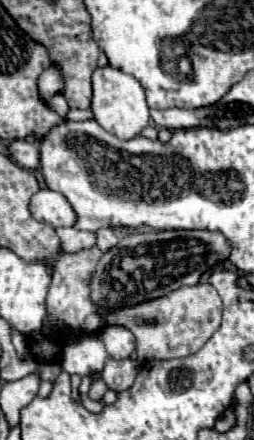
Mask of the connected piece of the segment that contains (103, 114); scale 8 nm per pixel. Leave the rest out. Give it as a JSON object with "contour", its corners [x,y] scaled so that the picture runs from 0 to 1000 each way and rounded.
{"contour":[[[437,148],[382,152],[366,166],[366,234],[358,234],[374,275],[429,302],[469,316],[524,316],[587,284],[587,243],[571,230],[571,207],[547,184],[476,157]]]}

